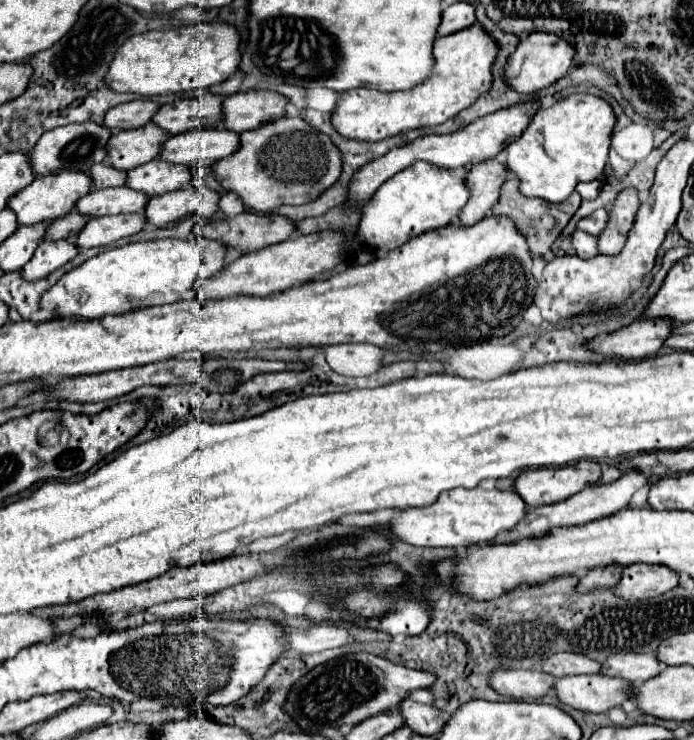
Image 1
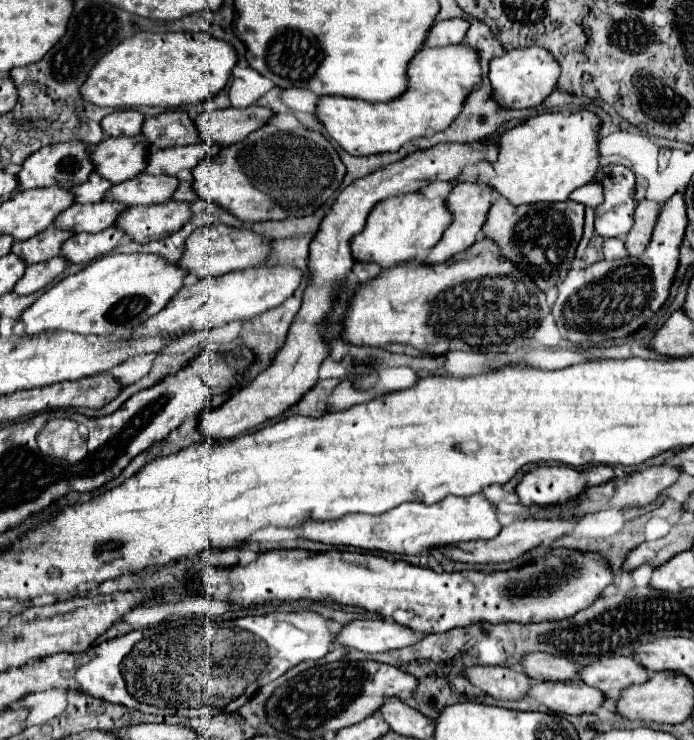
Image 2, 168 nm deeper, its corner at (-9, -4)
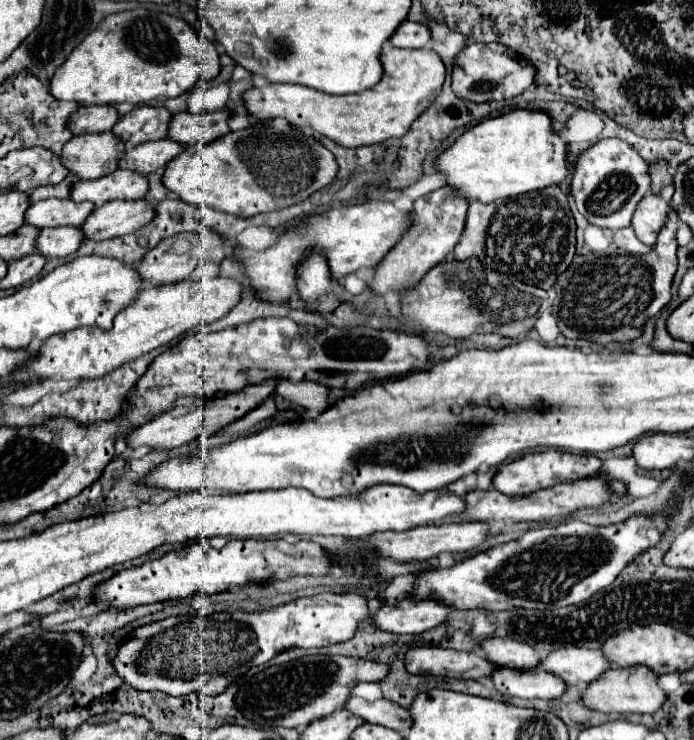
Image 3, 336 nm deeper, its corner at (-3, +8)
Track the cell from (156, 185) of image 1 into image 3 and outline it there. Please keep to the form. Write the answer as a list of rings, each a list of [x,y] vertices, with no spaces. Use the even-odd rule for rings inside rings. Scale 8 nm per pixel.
[[[115,170],[97,180],[79,180],[71,188],[71,200],[101,206],[111,200],[141,200],[147,194],[147,178],[135,172]]]

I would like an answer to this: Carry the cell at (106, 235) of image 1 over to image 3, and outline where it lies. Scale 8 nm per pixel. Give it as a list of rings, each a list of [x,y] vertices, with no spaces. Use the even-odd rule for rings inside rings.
[[[57,226],[57,228],[49,228],[49,230],[41,230],[35,242],[35,250],[49,258],[61,258],[67,254],[73,254],[79,244],[81,244],[83,236],[77,232],[77,228],[73,226]]]

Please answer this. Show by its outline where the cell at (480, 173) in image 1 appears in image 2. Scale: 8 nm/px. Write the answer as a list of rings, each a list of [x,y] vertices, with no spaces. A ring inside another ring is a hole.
[[[459,182],[451,194],[447,196],[447,204],[449,204],[449,210],[453,212],[453,224],[443,232],[443,238],[439,240],[437,246],[431,248],[429,256],[425,258],[427,264],[437,264],[437,262],[445,262],[449,260],[451,256],[467,250],[479,236],[481,236],[481,230],[483,230],[483,224],[487,220],[487,214],[489,214],[489,208],[493,204],[493,196],[495,196],[495,188],[489,186],[489,184],[481,184],[481,182]]]

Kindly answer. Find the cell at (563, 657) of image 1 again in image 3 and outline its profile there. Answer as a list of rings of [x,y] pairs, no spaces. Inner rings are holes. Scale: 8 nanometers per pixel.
[[[499,636],[483,638],[479,642],[479,648],[485,652],[485,658],[491,664],[503,666],[503,668],[527,670],[527,668],[535,668],[539,660],[535,650],[529,644],[517,642],[511,638],[499,638]]]

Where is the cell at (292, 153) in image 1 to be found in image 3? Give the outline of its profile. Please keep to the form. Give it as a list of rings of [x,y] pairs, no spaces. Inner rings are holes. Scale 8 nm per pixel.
[[[249,126],[195,150],[187,146],[165,166],[163,184],[187,204],[251,218],[307,200],[313,192],[329,186],[335,174],[337,164],[333,154],[315,138]]]

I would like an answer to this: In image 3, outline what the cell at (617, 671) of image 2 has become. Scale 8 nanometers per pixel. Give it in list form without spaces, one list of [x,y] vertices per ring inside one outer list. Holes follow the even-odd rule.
[[[567,646],[545,656],[539,662],[539,668],[559,676],[569,686],[575,686],[581,682],[589,684],[591,680],[597,680],[597,676],[601,676],[605,668],[611,668],[611,664],[605,662],[601,648]]]

